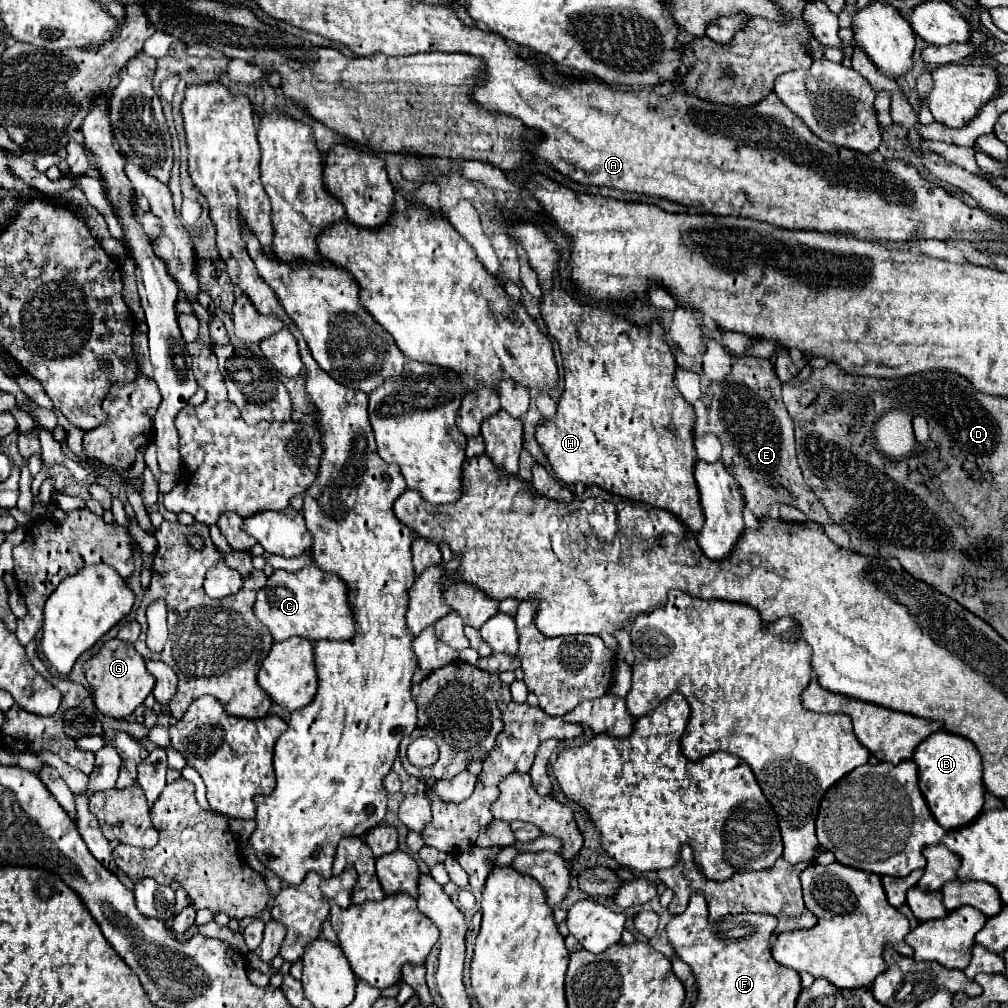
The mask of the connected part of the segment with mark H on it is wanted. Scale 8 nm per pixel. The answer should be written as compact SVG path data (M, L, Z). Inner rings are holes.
M521 222L513 224L509 234L527 250L529 264L537 272L539 286L543 290L541 316L549 334L557 340L563 356L565 390L561 394L555 420L543 422L537 428L537 442L543 448L543 454L547 456L557 480L561 480L565 486L599 486L627 500L663 508L683 522L687 534L695 536L705 524L705 514L699 506L699 490L693 478L693 466L697 460L693 446L695 410L685 402L675 386L677 362L665 342L661 324L653 322L649 328L639 328L621 316L579 304L579 300L561 288L557 254L543 230L529 222Z

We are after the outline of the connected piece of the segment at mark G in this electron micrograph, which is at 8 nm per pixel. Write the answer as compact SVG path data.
M119 638L107 640L101 650L85 664L85 678L93 688L93 702L97 710L109 718L127 718L151 694L155 678L145 668L145 658L133 648L131 642Z

